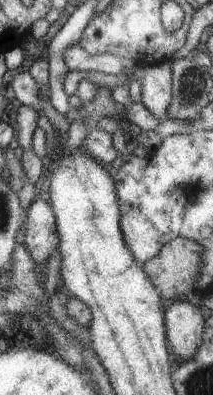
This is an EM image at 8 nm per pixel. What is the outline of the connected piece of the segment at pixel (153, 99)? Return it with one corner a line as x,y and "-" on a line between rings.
165,60
141,68
141,103
163,121
173,101
172,66

